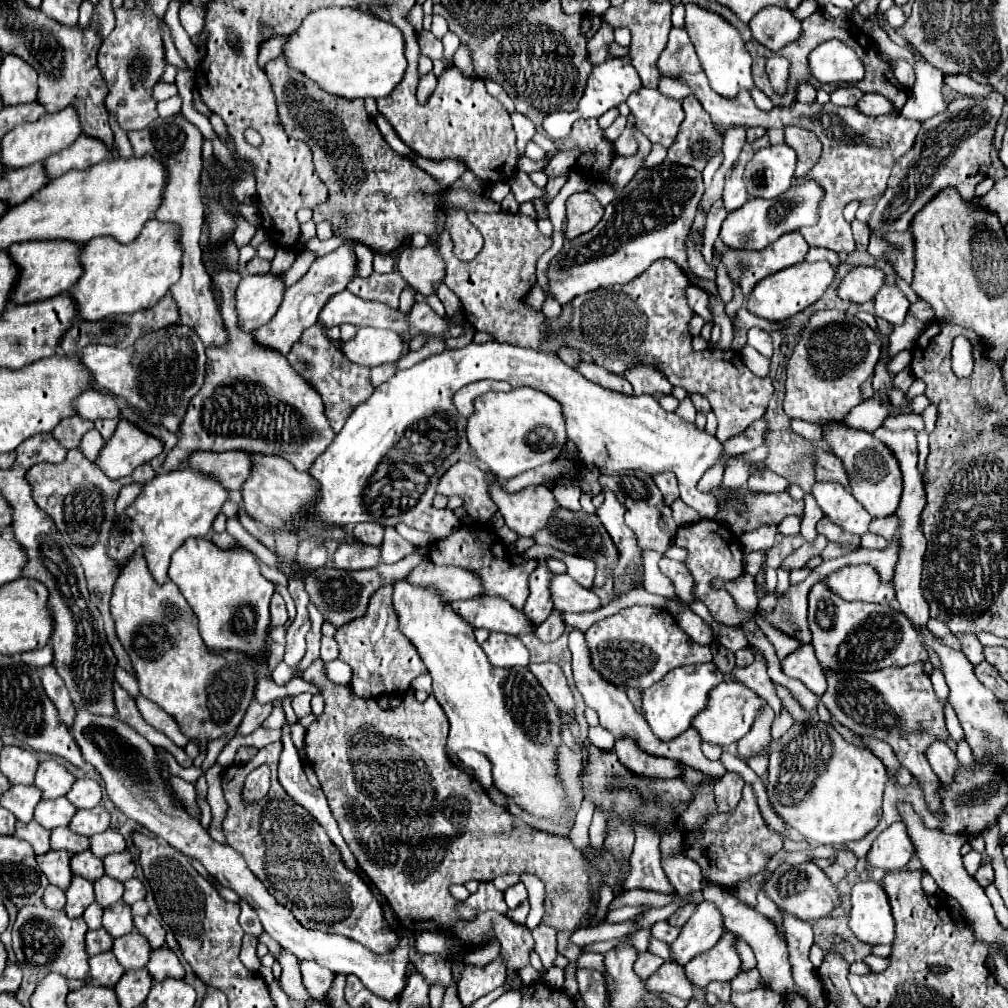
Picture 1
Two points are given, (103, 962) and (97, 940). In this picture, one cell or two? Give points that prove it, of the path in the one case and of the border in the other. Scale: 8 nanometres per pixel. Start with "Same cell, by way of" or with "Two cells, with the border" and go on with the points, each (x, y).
Two cells, with the border (89, 956), (94, 956), (98, 953), (103, 953), (104, 951), (112, 950)

